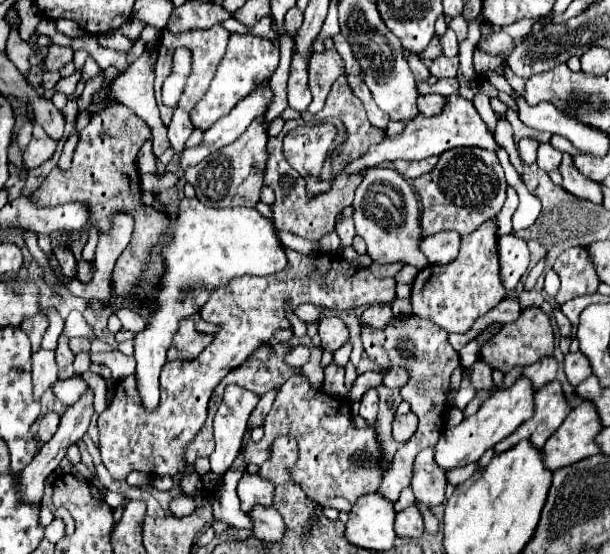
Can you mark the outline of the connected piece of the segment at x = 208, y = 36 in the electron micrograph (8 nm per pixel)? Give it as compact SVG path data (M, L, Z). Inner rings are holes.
M214 24L212 28L208 30L190 30L190 32L182 32L182 34L170 34L168 30L162 30L162 38L160 38L160 52L158 52L158 62L156 62L156 80L154 80L154 92L156 92L156 102L158 102L158 108L160 108L160 118L164 122L164 126L170 124L170 118L172 118L172 108L164 106L162 102L162 82L170 76L170 60L174 56L174 50L176 48L188 48L190 54L192 54L192 72L186 80L186 86L184 86L184 92L178 100L178 108L182 108L184 112L190 112L196 102L204 96L204 92L208 90L214 74L216 74L216 66L220 62L220 58L224 56L224 50L226 50L226 44L228 44L228 38L230 38L230 32L222 26L222 24Z

